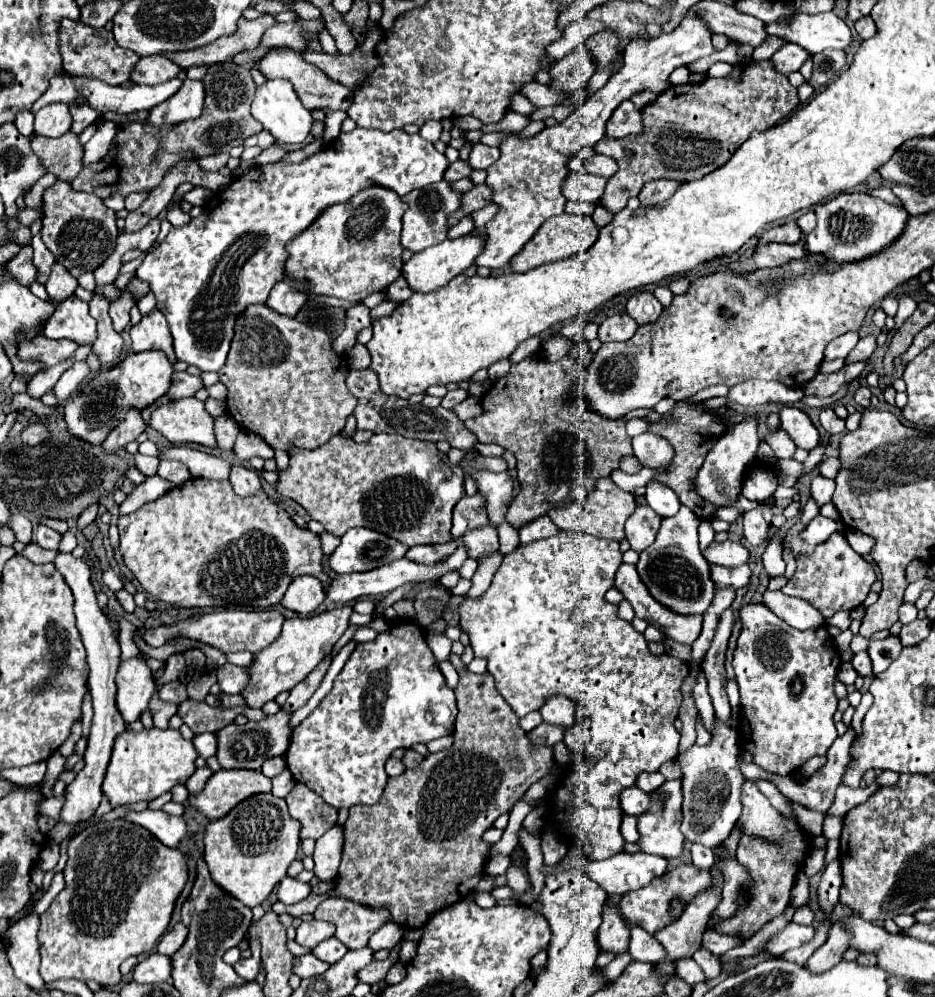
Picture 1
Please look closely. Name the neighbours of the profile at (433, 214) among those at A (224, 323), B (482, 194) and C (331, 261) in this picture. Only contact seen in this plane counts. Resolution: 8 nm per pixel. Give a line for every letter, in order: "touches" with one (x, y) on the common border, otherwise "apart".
A: touches (422, 187)
B: touches (456, 211)
C: touches (401, 222)

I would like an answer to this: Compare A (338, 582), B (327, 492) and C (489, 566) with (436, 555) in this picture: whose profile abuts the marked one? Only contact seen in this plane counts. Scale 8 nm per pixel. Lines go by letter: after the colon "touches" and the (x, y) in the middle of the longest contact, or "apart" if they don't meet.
A: touches (420, 563)
B: touches (431, 544)
C: apart

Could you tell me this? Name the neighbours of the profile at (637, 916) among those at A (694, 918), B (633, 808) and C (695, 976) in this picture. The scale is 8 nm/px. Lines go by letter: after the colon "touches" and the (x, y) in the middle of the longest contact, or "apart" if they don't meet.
A: touches (702, 889)
B: apart
C: apart

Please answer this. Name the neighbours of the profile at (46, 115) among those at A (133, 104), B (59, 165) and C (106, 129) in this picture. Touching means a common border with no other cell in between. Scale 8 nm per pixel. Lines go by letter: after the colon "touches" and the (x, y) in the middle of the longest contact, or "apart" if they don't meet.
A: touches (51, 103)
B: touches (51, 137)
C: apart

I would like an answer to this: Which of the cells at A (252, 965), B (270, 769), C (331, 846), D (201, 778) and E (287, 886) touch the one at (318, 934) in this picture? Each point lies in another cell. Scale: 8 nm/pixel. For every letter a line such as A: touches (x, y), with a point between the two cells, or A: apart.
A: apart
B: apart
C: apart
D: apart
E: apart

